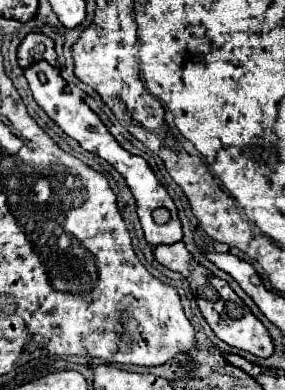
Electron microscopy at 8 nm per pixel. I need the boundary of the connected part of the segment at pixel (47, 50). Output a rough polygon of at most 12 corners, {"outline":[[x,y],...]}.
{"outline":[[41,32],[27,34],[19,46],[21,68],[49,60],[57,64],[55,42]]}

